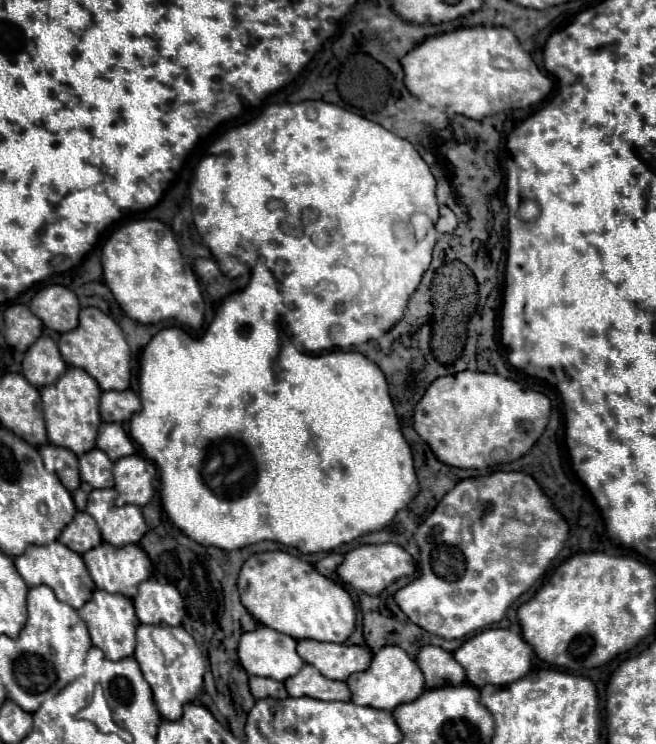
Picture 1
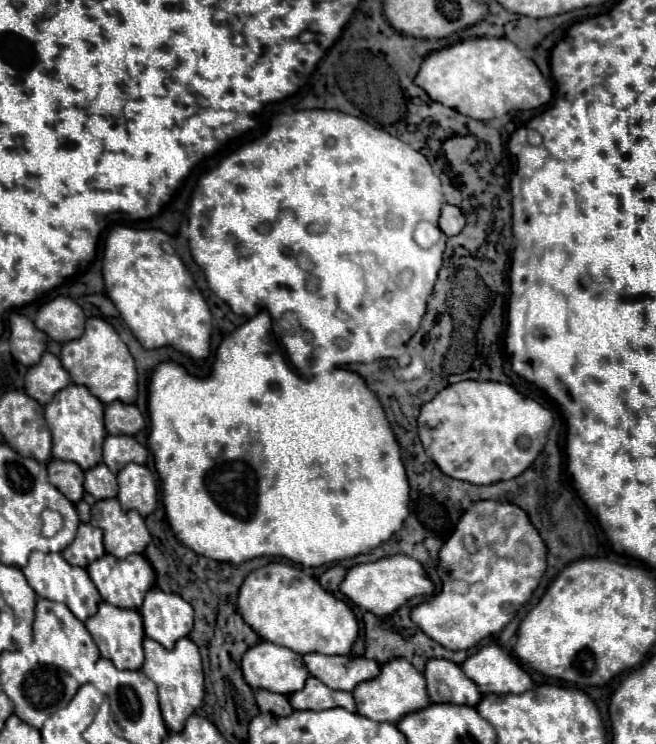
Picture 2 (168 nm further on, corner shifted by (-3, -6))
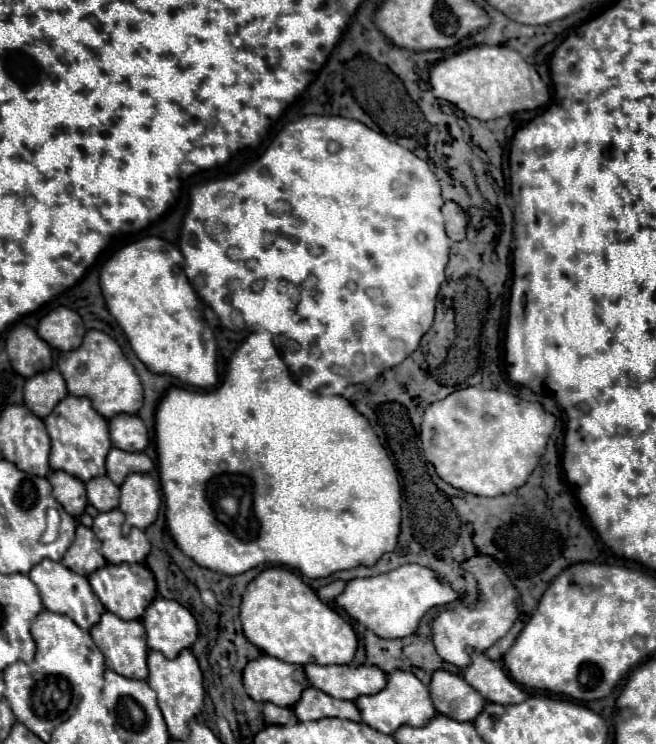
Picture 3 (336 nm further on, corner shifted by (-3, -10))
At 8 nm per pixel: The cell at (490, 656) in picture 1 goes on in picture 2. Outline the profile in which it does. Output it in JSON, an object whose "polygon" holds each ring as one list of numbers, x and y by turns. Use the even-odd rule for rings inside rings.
{"polygon":[[498,644,482,646,476,654,466,658,466,662,462,664,462,670,470,680,476,682,482,694,522,694,534,686,528,672]]}

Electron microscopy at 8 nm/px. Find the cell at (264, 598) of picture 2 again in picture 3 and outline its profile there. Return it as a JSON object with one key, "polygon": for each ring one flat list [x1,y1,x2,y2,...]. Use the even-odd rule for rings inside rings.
{"polygon":[[266,568,246,586,240,620,244,634,260,652,292,664,350,664,358,644,352,626,286,568]]}

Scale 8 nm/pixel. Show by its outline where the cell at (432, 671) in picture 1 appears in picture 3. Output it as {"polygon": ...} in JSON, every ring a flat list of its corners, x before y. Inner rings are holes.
{"polygon":[[434,670,430,698,440,714,468,722,472,722,486,704,486,700,472,686,468,686,462,676,448,670]]}

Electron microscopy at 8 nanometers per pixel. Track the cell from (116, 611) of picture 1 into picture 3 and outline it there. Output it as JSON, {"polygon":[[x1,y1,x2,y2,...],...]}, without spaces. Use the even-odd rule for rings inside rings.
{"polygon":[[104,612,100,622,90,628,90,636,94,644,100,648,100,652,106,658,106,666,114,670,120,676,128,678,138,678,144,680,148,676,148,666,146,666,146,656,148,656,148,646,146,646,146,630,140,620,122,620,112,612]]}

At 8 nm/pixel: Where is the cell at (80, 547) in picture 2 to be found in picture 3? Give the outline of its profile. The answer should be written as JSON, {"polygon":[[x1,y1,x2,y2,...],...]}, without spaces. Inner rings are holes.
{"polygon":[[82,524,76,528,76,540,72,542,66,556,62,558,62,564,82,576,92,574,94,570,98,570,106,564,106,560,100,552,100,540,94,536,94,532,90,528,86,528]]}

